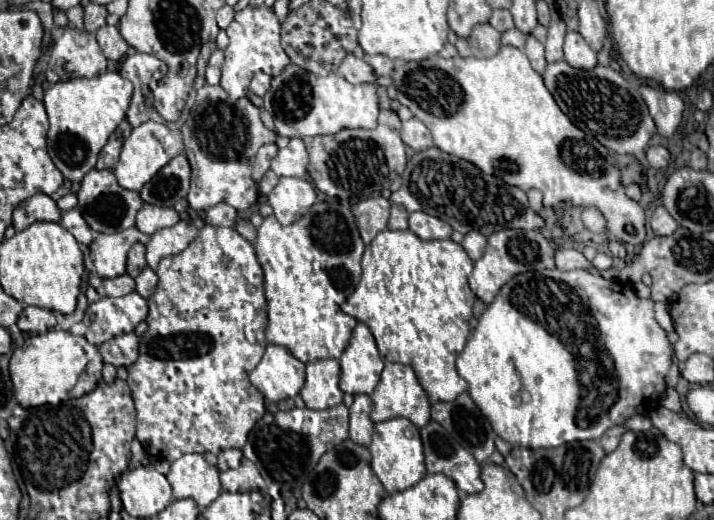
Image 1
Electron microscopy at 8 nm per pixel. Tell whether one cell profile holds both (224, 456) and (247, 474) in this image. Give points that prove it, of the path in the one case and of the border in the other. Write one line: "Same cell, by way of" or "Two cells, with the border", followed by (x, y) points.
Two cells, with the border (219, 471), (226, 471), (229, 469), (238, 468), (238, 466), (241, 464), (241, 461), (243, 460), (243, 457)

